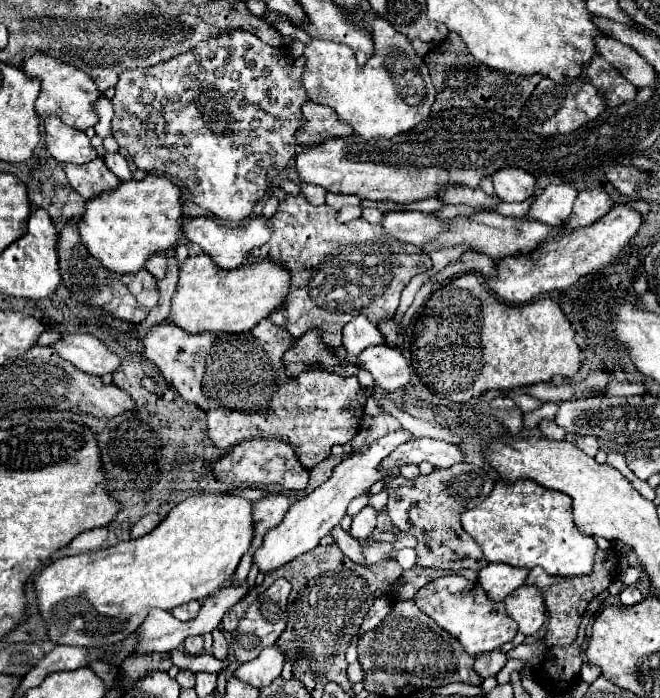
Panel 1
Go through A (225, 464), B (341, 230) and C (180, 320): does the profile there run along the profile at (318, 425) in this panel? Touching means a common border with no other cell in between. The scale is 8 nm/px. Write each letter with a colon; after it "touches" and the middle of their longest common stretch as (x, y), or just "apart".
A: touches (274, 438)
B: touches (289, 333)
C: touches (212, 331)

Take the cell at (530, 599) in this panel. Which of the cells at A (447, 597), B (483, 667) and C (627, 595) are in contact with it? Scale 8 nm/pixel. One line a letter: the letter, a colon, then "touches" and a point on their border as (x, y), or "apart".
A: touches (509, 616)
B: apart
C: apart

